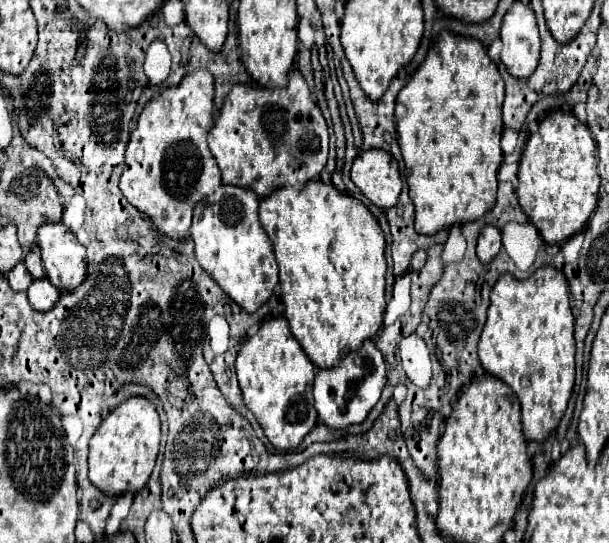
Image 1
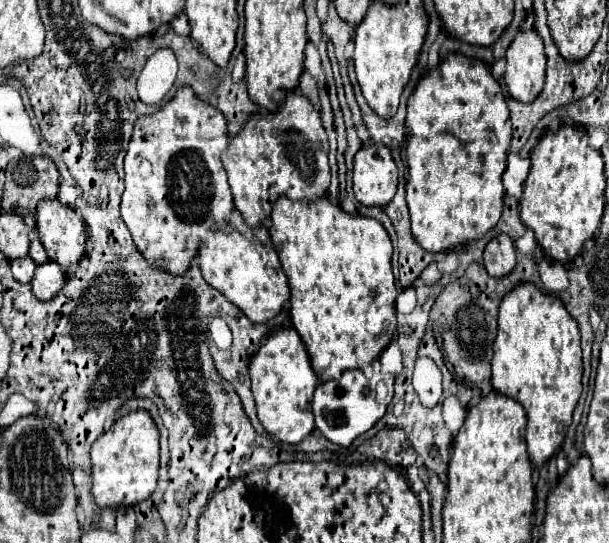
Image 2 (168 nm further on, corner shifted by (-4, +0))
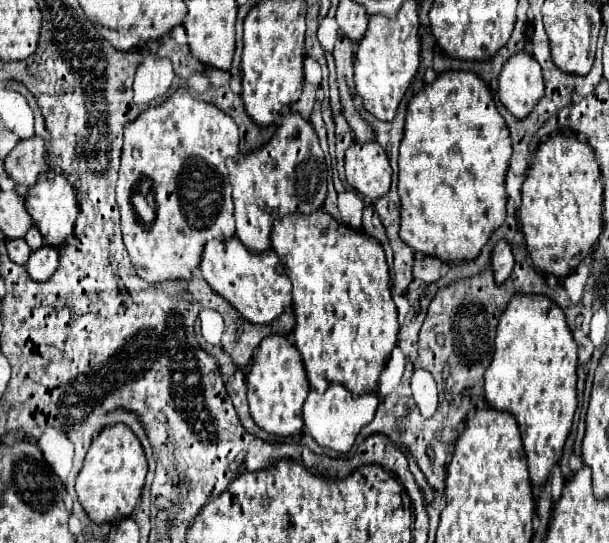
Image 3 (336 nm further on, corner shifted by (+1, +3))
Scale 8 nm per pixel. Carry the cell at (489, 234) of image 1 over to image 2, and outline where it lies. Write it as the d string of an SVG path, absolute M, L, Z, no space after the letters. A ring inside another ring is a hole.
M500 233L484 249L484 267L488 275L504 277L514 269L514 265L516 265L514 241L508 235Z

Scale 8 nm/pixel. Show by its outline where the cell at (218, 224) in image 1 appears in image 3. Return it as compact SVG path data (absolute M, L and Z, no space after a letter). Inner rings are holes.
M237 236L225 242L213 240L205 246L201 274L207 284L251 324L269 324L291 306L291 280L277 254L272 249L263 254L251 254Z

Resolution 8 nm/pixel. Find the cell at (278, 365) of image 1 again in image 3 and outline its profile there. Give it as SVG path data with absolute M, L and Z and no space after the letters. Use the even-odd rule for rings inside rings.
M279 334L265 336L261 346L253 354L253 366L247 376L249 410L255 424L267 430L269 434L277 434L277 436L293 436L303 432L301 406L309 390L311 386L299 350L285 336Z

